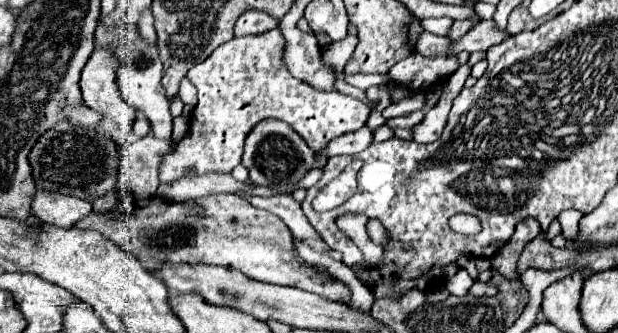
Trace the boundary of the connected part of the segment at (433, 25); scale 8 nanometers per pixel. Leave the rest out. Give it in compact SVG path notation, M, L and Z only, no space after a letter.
M449 17L422 19L422 29L434 35L446 35L452 27L452 19Z

